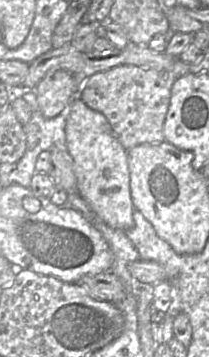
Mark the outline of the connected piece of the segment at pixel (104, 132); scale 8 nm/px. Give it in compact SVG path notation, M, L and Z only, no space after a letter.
M80 98L71 102L70 115L66 123L67 151L73 158L74 172L77 179L78 193L108 226L127 231L134 225L135 209L130 190L130 172L127 151L114 134L107 118L88 107Z

